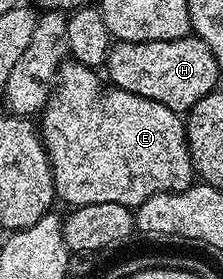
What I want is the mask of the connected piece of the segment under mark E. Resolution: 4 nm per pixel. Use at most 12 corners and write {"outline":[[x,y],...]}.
{"outline":[[68,59],[38,128],[68,207],[194,184],[185,118]]}

